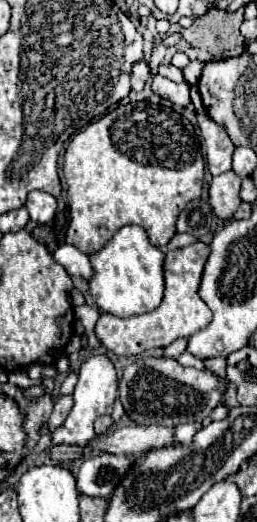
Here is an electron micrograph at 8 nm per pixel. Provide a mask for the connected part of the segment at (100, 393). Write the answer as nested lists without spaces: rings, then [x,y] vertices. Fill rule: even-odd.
[[[95,355],[89,357],[81,369],[79,369],[79,383],[73,393],[75,405],[71,413],[67,415],[65,423],[57,427],[51,433],[51,443],[53,445],[75,445],[75,447],[85,447],[89,441],[93,441],[97,435],[93,431],[93,423],[101,415],[109,415],[113,411],[113,403],[117,399],[117,375],[113,363],[105,355]]]

